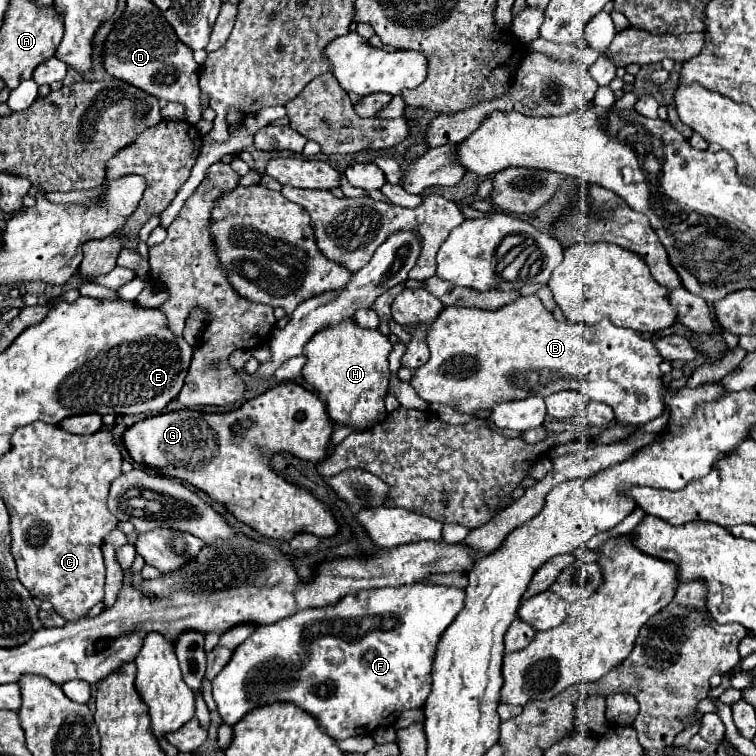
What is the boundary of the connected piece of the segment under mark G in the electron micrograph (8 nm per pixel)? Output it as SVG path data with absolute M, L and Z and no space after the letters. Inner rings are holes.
M287 382L273 386L231 412L205 414L197 410L177 410L145 418L127 428L125 448L137 464L207 492L265 538L291 540L301 532L329 538L339 532L339 524L329 506L309 490L277 476L269 462L271 456L279 452L289 452L311 462L325 460L331 434L333 422L327 406L313 392L295 382Z

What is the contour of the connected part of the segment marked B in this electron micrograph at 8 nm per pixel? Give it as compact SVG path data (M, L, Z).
M523 296L493 312L445 306L425 328L425 334L431 356L423 366L413 370L409 384L427 402L439 402L453 406L463 414L475 414L477 410L491 410L495 402L529 396L545 398L555 390L579 390L587 394L589 400L611 406L619 426L639 426L663 414L663 382L659 370L659 364L663 362L661 354L651 340L641 338L629 328L613 326L609 320L601 320L593 326L557 322L537 296Z

